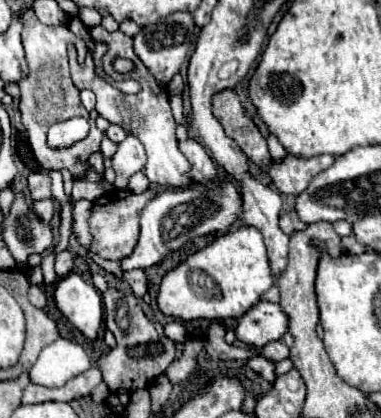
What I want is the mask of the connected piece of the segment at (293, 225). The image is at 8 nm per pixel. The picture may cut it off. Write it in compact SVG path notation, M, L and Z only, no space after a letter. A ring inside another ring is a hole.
M287 211L287 213L281 213L279 217L279 227L283 229L285 235L293 235L297 231L303 231L307 227L307 223L301 223L299 217L297 217L297 211Z

